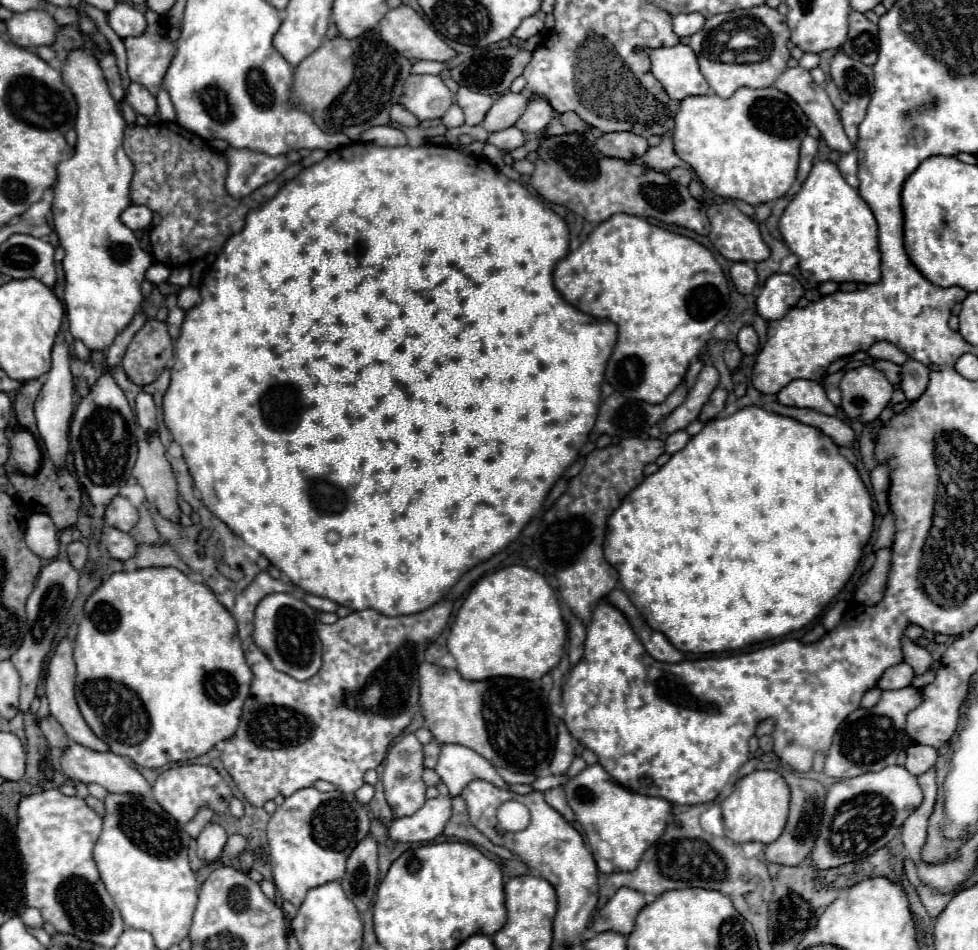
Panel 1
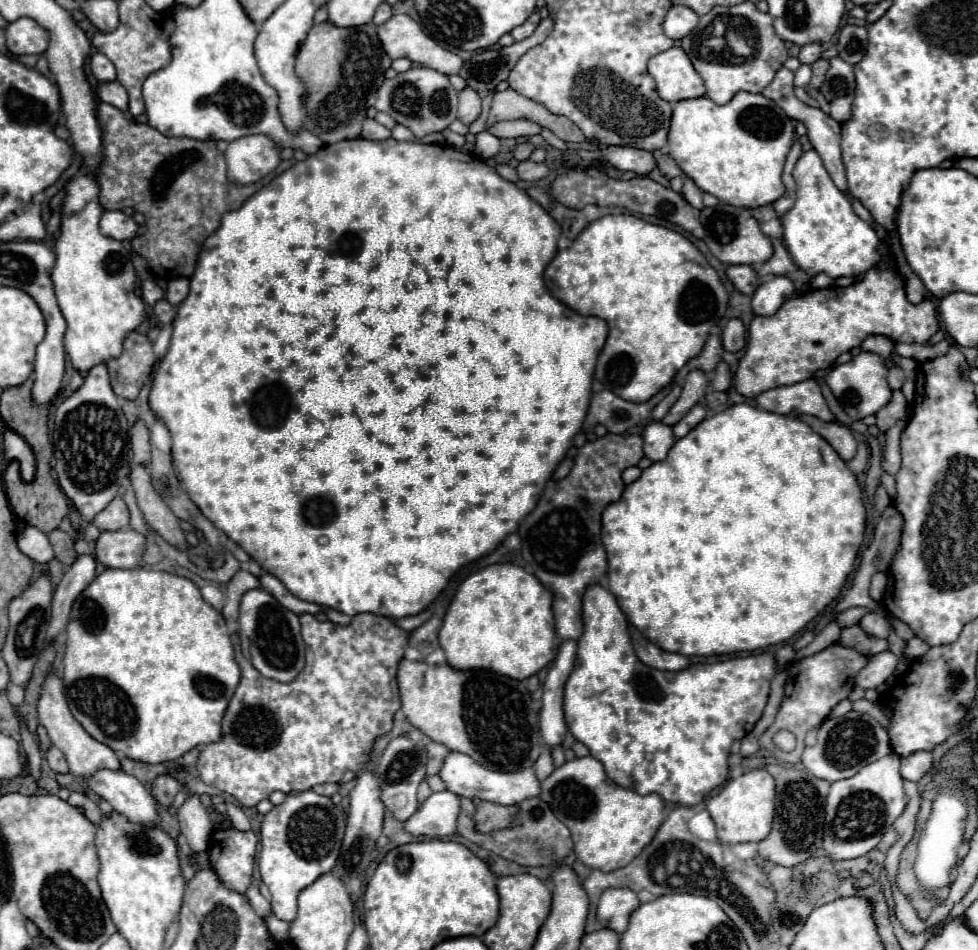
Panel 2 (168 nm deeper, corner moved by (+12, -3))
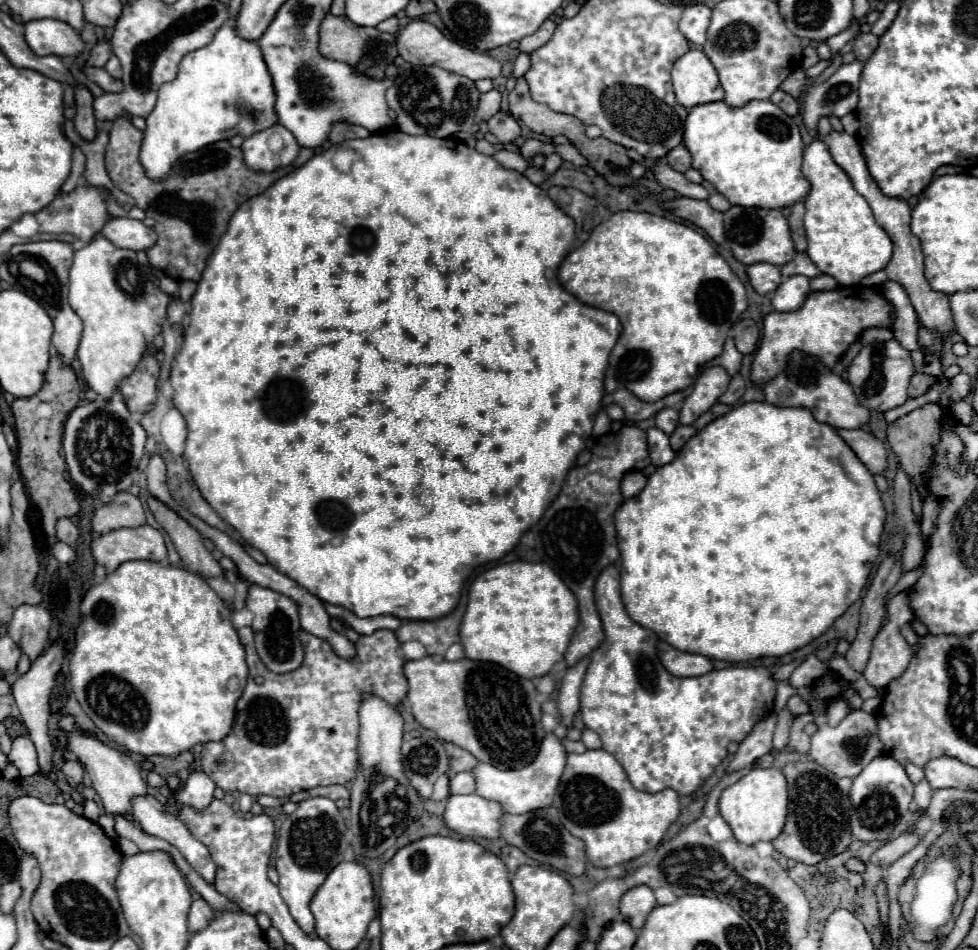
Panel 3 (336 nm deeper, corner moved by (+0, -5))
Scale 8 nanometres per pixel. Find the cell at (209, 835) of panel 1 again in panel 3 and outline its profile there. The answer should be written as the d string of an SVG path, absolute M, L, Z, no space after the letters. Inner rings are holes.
M192 771L184 787L178 791L176 799L196 811L204 811L214 799L214 789L214 781L204 771Z

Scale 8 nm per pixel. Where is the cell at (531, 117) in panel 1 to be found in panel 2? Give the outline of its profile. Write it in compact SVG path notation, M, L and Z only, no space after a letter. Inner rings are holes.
M516 119L516 121L498 121L496 125L488 127L488 133L504 139L504 137L530 137L540 133L542 127L528 121L528 119Z

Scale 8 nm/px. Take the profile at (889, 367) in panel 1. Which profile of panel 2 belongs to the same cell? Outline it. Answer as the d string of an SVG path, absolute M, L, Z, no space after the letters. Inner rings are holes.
M890 367L890 371L888 371L888 383L890 383L892 389L900 389L904 379L906 379L906 375L904 375L902 367Z

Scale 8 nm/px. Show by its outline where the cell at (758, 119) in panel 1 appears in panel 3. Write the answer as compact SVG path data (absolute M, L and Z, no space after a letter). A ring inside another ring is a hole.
M724 101L696 105L690 109L684 127L684 145L692 155L692 167L710 181L718 193L722 193L732 205L740 207L766 207L782 209L796 201L802 201L810 189L810 183L802 175L802 151L800 125L796 117L786 115L772 101L750 101L744 107L728 107Z

